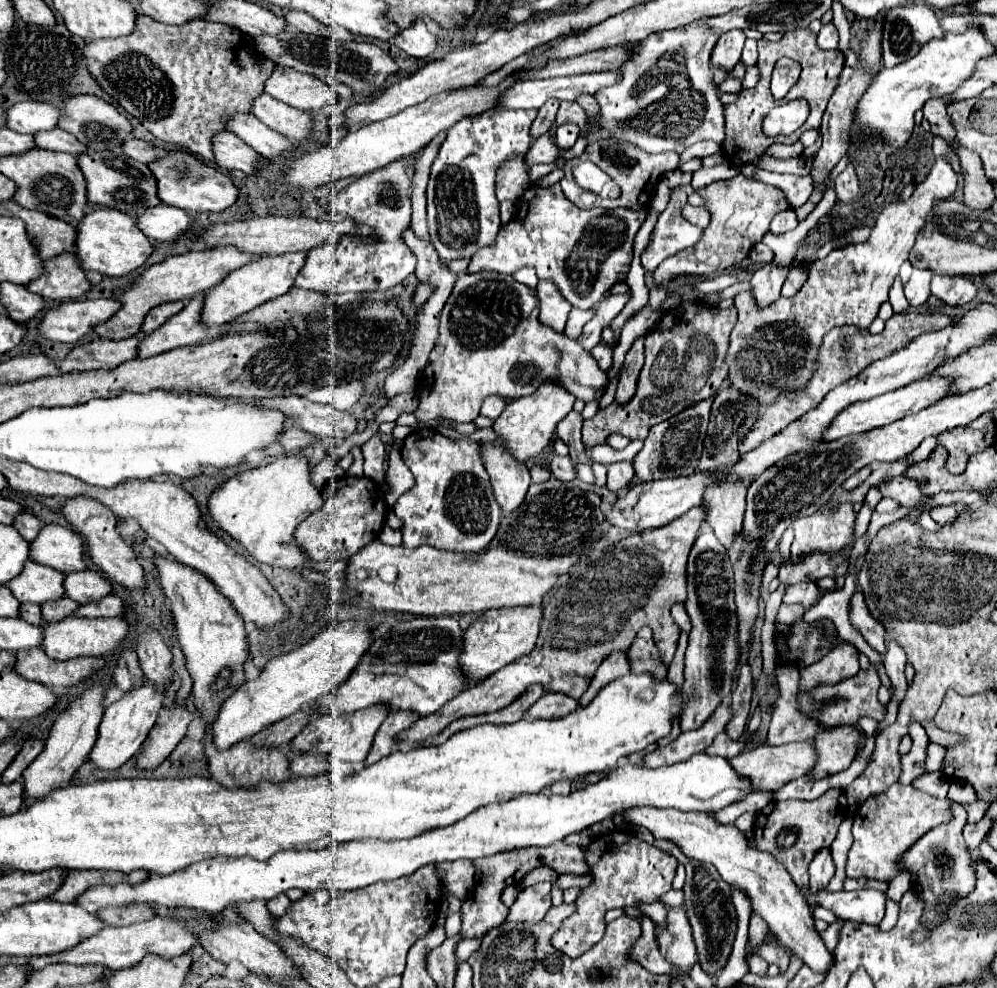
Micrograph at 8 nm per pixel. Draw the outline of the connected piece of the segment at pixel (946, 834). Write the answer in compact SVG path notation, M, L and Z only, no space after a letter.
M950 799L948 803L950 803L952 819L948 823L934 827L930 833L926 833L918 843L914 843L914 847L902 859L902 865L910 869L912 873L912 883L922 893L922 899L928 901L928 907L932 907L932 893L936 895L936 907L946 907L954 899L970 893L974 889L972 861L980 859L978 853L972 855L972 851L966 849L964 839L962 839L962 827L966 825L964 805Z

